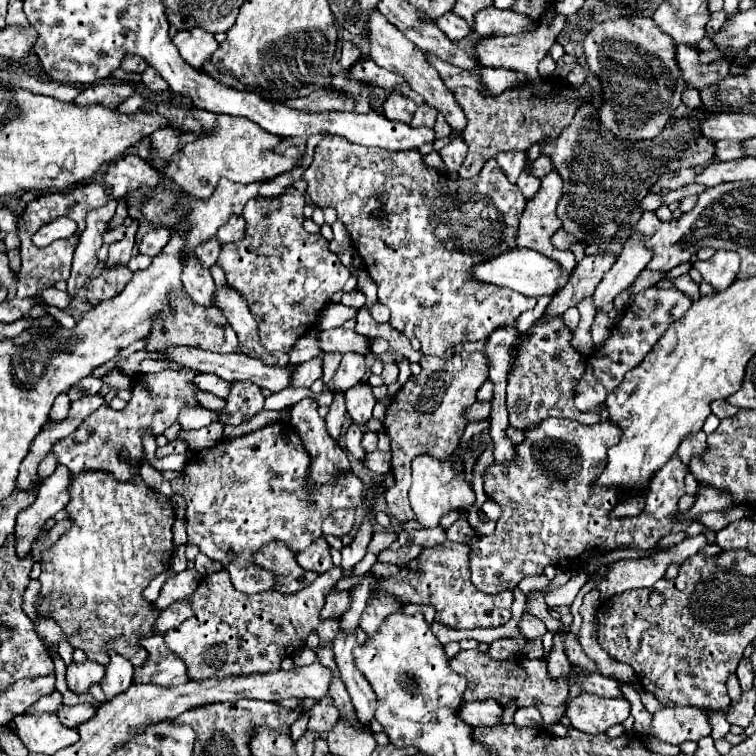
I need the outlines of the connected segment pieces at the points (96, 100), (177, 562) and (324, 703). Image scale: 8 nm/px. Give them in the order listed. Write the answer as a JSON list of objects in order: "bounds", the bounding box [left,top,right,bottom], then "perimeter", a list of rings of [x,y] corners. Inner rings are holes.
[{"bounds":[73,82,132,106],"perimeter":[[[118,82],[118,84],[98,84],[82,91],[73,101],[79,106],[104,104],[104,106],[118,106],[132,94],[132,86]]]},{"bounds":[170,544,186,572],"perimeter":[[[186,544],[178,546],[176,552],[174,552],[174,558],[172,558],[172,566],[170,566],[170,568],[176,570],[176,572],[186,570],[186,556],[184,556],[184,550],[186,550]]]},{"bounds":[308,696,340,734],"perimeter":[[[326,696],[322,698],[312,710],[310,710],[310,720],[308,720],[308,730],[316,732],[316,734],[322,734],[322,732],[330,732],[336,722],[338,722],[340,714],[338,714],[338,708],[334,706],[332,698]]]}]

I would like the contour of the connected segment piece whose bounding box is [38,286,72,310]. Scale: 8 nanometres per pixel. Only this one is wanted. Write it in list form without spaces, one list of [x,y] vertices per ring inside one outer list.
[[[54,286],[52,288],[46,288],[44,292],[40,292],[38,294],[42,300],[46,300],[50,306],[56,306],[56,308],[60,308],[60,310],[64,310],[66,306],[70,306],[70,302],[72,302],[72,298],[68,298],[68,292],[60,292],[60,290],[56,290]]]

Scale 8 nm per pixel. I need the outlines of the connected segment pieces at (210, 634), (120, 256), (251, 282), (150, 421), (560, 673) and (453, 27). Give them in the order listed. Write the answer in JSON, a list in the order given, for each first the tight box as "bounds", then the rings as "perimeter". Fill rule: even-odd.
[{"bounds":[164,566,341,680],"perimeter":[[[333,566],[300,592],[282,594],[278,590],[270,590],[250,596],[234,590],[226,570],[214,572],[200,582],[190,598],[194,616],[168,630],[164,642],[188,666],[190,680],[280,670],[282,660],[302,648],[308,634],[316,630],[318,614],[326,596],[341,578],[341,568]]]},{"bounds":[106,222,138,268],"perimeter":[[[134,222],[132,226],[126,228],[126,234],[122,240],[110,244],[110,256],[106,262],[106,268],[118,266],[118,264],[128,264],[128,260],[132,258],[132,248],[134,248],[134,234],[136,234],[138,224]]]},{"bounds":[216,186,350,352],"perimeter":[[[288,186],[286,192],[276,198],[252,198],[244,206],[242,214],[246,220],[246,236],[238,242],[222,244],[216,262],[224,270],[228,284],[240,290],[248,300],[250,312],[260,330],[260,340],[268,352],[290,352],[296,340],[318,322],[322,308],[330,304],[330,296],[334,292],[340,292],[346,280],[350,278],[348,268],[340,262],[340,258],[334,252],[330,252],[328,242],[322,236],[304,230],[304,206],[306,200],[294,186]]]},{"bounds":[52,370,202,480],"perimeter":[[[164,370],[158,374],[136,374],[132,376],[132,398],[124,410],[112,410],[110,406],[100,406],[92,412],[68,438],[62,438],[52,446],[52,454],[58,464],[70,468],[72,474],[82,474],[84,470],[108,470],[116,480],[132,480],[138,476],[144,458],[142,438],[146,432],[152,436],[164,434],[166,428],[178,422],[182,408],[202,408],[196,400],[200,388],[194,384],[198,372],[182,370]],[[122,452],[128,452],[128,458],[122,458]]]},{"bounds":[546,630,572,678],"perimeter":[[[562,630],[554,632],[554,646],[552,646],[546,662],[548,662],[548,676],[550,678],[568,678],[570,676],[572,664],[566,656],[566,650],[564,650],[564,632]]]},{"bounds":[436,12,470,42],"perimeter":[[[448,12],[448,14],[444,14],[442,18],[438,18],[436,24],[440,26],[440,30],[444,30],[444,34],[446,34],[452,42],[462,40],[462,38],[468,34],[468,30],[470,30],[468,24],[466,24],[458,14],[454,14],[454,12]]]}]

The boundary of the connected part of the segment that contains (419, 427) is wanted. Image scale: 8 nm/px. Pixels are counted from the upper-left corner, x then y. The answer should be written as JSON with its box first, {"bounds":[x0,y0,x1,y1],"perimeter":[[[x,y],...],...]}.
{"bounds":[384,340,488,476],"perimeter":[[[484,340],[468,342],[464,346],[452,346],[442,358],[424,356],[420,360],[422,372],[410,376],[402,390],[390,402],[384,428],[392,440],[392,474],[406,476],[410,462],[418,454],[430,454],[434,458],[450,458],[464,434],[464,410],[474,404],[476,390],[488,378],[488,360],[484,354]]]}

